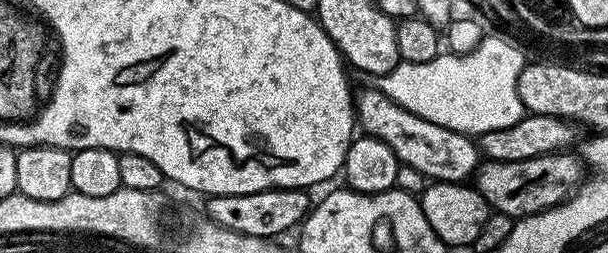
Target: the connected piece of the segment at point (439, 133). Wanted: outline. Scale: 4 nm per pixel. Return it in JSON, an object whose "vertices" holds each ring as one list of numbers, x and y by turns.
{"vertices":[[381,87,366,88,359,96,357,93,354,100,354,110,357,127,365,135,375,136,380,142,384,142,388,146,388,150,392,150,392,154,396,154,399,165,406,167,407,164,412,171,427,176,427,181,460,184,469,181,478,170,480,163,478,145,473,139,469,140,469,135,466,132,457,132,451,128,436,126,436,122,428,122,428,118,420,118,416,114,412,114,412,110,404,110,404,106,400,106,392,98,383,94]]}

